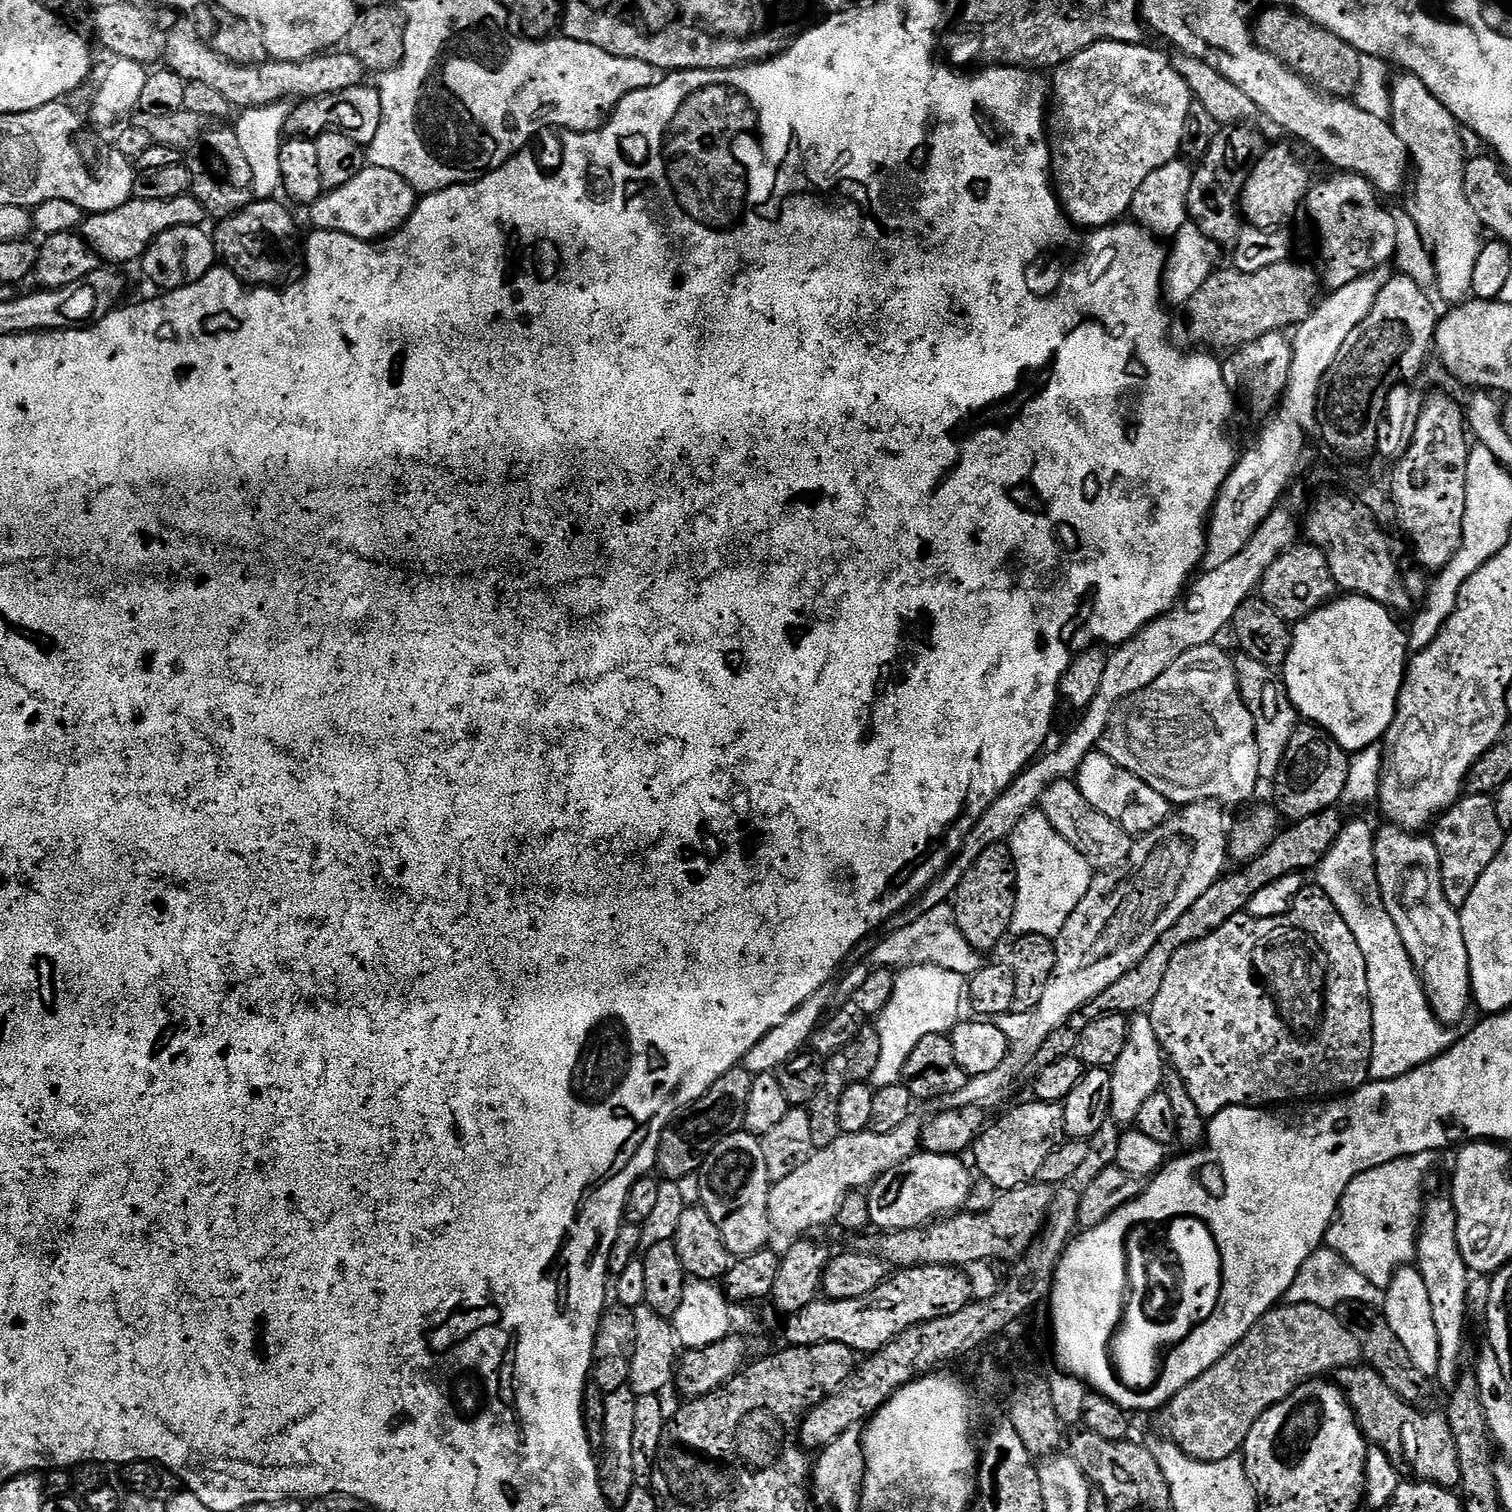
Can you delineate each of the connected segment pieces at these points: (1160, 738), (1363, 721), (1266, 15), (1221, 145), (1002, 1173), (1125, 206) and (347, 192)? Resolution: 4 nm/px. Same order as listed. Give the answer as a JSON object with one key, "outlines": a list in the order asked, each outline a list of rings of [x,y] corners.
{"outlines":[[[[1213,642],[1186,650],[1186,654],[1182,654],[1162,678],[1150,682],[1146,690],[1131,697],[1128,736],[1109,734],[1103,736],[1098,745],[1099,751],[1105,752],[1118,766],[1130,770],[1130,774],[1142,778],[1146,786],[1158,790],[1158,794],[1162,794],[1172,806],[1197,804],[1203,800],[1214,800],[1224,806],[1247,805],[1256,787],[1262,784],[1258,774],[1260,759],[1254,718],[1240,697],[1233,657],[1228,657],[1218,645]]],[[[1351,594],[1333,598],[1305,620],[1295,621],[1290,654],[1282,666],[1284,689],[1305,721],[1324,729],[1340,747],[1355,754],[1379,745],[1396,717],[1404,674],[1410,659],[1408,634],[1389,609],[1365,596]]],[[[1277,6],[1266,9],[1261,14],[1260,21],[1254,24],[1254,39],[1262,51],[1277,56],[1281,64],[1288,65],[1293,72],[1303,76],[1313,88],[1324,95],[1337,98],[1355,97],[1362,53],[1330,30],[1320,28],[1293,9]]],[[[1248,126],[1221,127],[1192,173],[1188,195],[1188,218],[1207,238],[1209,245],[1217,249],[1218,247],[1235,249],[1237,242],[1240,241],[1242,231],[1240,195],[1244,193],[1244,187],[1254,166],[1258,166],[1266,151],[1265,137],[1255,131],[1252,133],[1250,129]]],[[[1033,1099],[1032,1104],[1020,1104],[1009,1110],[1005,1116],[989,1123],[970,1149],[970,1156],[976,1159],[975,1171],[983,1179],[994,1182],[1001,1193],[1021,1188],[1036,1180],[1042,1162],[1054,1154],[1054,1150],[1064,1143],[1064,1109],[1060,1104],[1047,1104]]],[[[1098,42],[1070,58],[1068,63],[1061,64],[1050,76],[1050,107],[1046,112],[1046,131],[1048,134],[1048,151],[1052,154],[1052,170],[1050,179],[1054,185],[1056,199],[1060,202],[1065,216],[1077,229],[1095,230],[1107,228],[1108,225],[1123,221],[1129,215],[1134,193],[1154,170],[1166,166],[1180,156],[1179,142],[1182,139],[1182,126],[1185,125],[1186,112],[1194,97],[1192,91],[1186,86],[1184,79],[1178,74],[1171,59],[1167,60],[1160,52],[1148,48],[1147,43],[1123,44],[1122,42]]],[[[367,165],[346,186],[331,189],[309,205],[312,226],[321,232],[340,232],[359,240],[376,242],[404,225],[418,203],[418,193],[400,174]]]]}

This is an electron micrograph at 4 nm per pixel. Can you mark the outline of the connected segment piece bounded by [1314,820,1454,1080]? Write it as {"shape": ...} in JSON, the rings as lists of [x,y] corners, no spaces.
{"shape":[[[1364,820],[1347,821],[1330,850],[1323,856],[1322,862],[1314,870],[1314,882],[1337,907],[1350,929],[1350,934],[1354,934],[1354,942],[1358,942],[1358,950],[1362,950],[1362,958],[1366,958],[1366,978],[1372,1003],[1372,1057],[1368,1075],[1372,1080],[1389,1080],[1430,1062],[1436,1056],[1441,1056],[1446,1049],[1452,1047],[1454,1035],[1452,1036],[1453,1029],[1445,1026],[1432,1013],[1428,996],[1424,992],[1424,984],[1416,967],[1412,965],[1411,958],[1408,957],[1406,946],[1398,934],[1398,926],[1394,925],[1393,919],[1380,900],[1374,862],[1375,833],[1375,827],[1372,828]]]}

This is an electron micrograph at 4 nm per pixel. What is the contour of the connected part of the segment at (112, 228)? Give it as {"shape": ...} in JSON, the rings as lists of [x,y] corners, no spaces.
{"shape":[[[191,194],[170,201],[142,201],[133,198],[118,209],[91,213],[80,225],[78,232],[101,261],[109,265],[128,264],[131,260],[139,261],[154,238],[158,238],[158,234],[166,234],[166,230],[174,230],[178,226],[198,228],[205,223],[203,220],[206,220],[204,207]]]}

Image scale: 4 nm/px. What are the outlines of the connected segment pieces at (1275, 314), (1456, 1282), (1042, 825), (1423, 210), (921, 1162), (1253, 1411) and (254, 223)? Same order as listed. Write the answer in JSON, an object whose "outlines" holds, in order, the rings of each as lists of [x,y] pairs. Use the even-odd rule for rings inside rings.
{"outlines":[[[[1286,259],[1274,266],[1266,266],[1266,270],[1254,270],[1253,272],[1243,272],[1234,266],[1217,267],[1210,274],[1210,278],[1206,278],[1198,294],[1194,294],[1194,298],[1190,298],[1190,302],[1186,305],[1188,336],[1196,343],[1193,345],[1204,350],[1216,350],[1212,348],[1239,350],[1247,344],[1258,342],[1258,338],[1266,338],[1266,334],[1284,332],[1299,326],[1312,313],[1314,301],[1317,299],[1318,276],[1315,271],[1312,273],[1306,265],[1292,263],[1291,259]]],[[[1447,1195],[1436,1196],[1424,1205],[1420,1231],[1416,1238],[1415,1267],[1426,1282],[1430,1294],[1430,1311],[1434,1317],[1434,1330],[1438,1333],[1438,1370],[1437,1381],[1455,1385],[1462,1375],[1460,1355],[1464,1352],[1464,1331],[1468,1328],[1468,1276],[1470,1269],[1458,1250],[1458,1222],[1452,1201]]],[[[1039,810],[1027,812],[1014,826],[1010,837],[1012,857],[1016,863],[1016,916],[1018,917],[1019,935],[1042,934],[1057,937],[1062,926],[1078,910],[1078,902],[1086,898],[1086,890],[1090,890],[1094,870],[1082,858],[1054,826],[1050,826],[1050,818]]],[[[1400,74],[1397,77],[1391,81],[1390,123],[1398,138],[1402,138],[1414,169],[1410,215],[1432,253],[1436,267],[1435,291],[1440,291],[1448,306],[1463,305],[1473,295],[1471,278],[1482,247],[1482,229],[1464,193],[1466,149],[1461,140],[1462,128],[1415,76]]],[[[919,1151],[906,1162],[882,1174],[867,1189],[870,1218],[880,1230],[897,1232],[923,1228],[933,1220],[955,1214],[968,1203],[974,1183],[973,1173],[963,1164],[960,1156],[947,1156]]],[[[1289,1304],[1271,1308],[1269,1312],[1263,1316],[1257,1324],[1252,1327],[1245,1336],[1238,1341],[1229,1352],[1219,1360],[1217,1364],[1208,1372],[1203,1372],[1198,1378],[1194,1378],[1194,1382],[1187,1384],[1173,1400],[1169,1400],[1159,1413],[1160,1424],[1164,1427],[1163,1435],[1167,1439],[1177,1444],[1187,1456],[1195,1460],[1205,1460],[1206,1462],[1218,1462],[1222,1458],[1230,1458],[1237,1455],[1243,1449],[1246,1438],[1250,1434],[1250,1430],[1254,1426],[1254,1422],[1258,1422],[1258,1418],[1266,1410],[1270,1410],[1270,1406],[1274,1406],[1278,1402],[1282,1402],[1282,1398],[1286,1398],[1291,1392],[1304,1384],[1308,1380],[1314,1380],[1323,1377],[1325,1374],[1335,1373],[1338,1368],[1349,1368],[1351,1364],[1361,1363],[1360,1343],[1358,1338],[1354,1338],[1354,1334],[1350,1334],[1350,1330],[1346,1330],[1346,1326],[1342,1326],[1342,1322],[1336,1316],[1335,1311],[1331,1308],[1319,1308],[1318,1306],[1310,1306],[1309,1304]]],[[[253,199],[241,212],[217,223],[220,225],[214,231],[214,239],[219,263],[245,285],[262,288],[283,285],[296,264],[296,256],[298,260],[302,240],[296,237],[296,220],[288,213],[289,205],[278,201]]]]}

